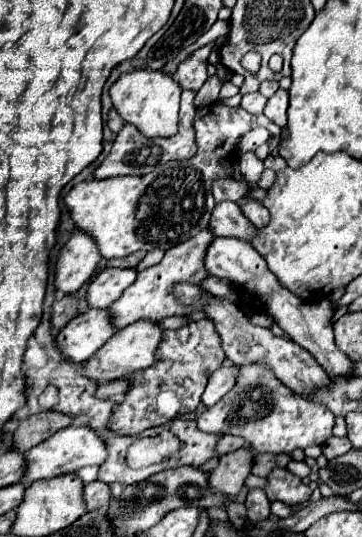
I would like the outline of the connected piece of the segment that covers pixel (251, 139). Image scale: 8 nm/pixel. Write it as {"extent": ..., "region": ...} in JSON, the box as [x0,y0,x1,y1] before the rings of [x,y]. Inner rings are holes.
{"extent":[237,127,269,153],"region":[[[257,127],[257,129],[251,129],[249,133],[243,133],[237,141],[237,151],[239,153],[247,153],[247,151],[253,151],[257,149],[261,143],[267,143],[269,139],[269,131],[263,129],[263,127]]]}

